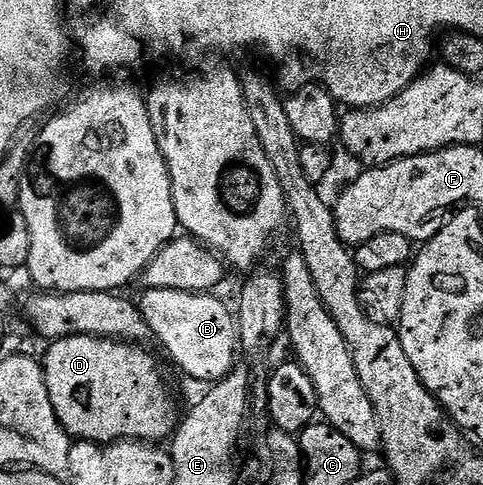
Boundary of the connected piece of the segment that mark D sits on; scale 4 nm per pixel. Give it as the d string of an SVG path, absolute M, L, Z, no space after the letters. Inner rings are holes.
M67 336L61 340L51 341L47 345L48 353L42 356L42 367L46 378L46 390L50 394L50 406L54 408L54 414L58 422L64 427L69 436L78 440L89 440L101 446L114 444L122 440L142 440L145 442L164 442L175 433L178 427L178 412L176 416L176 400L164 381L164 372L160 364L150 353L136 342L121 342L118 340L103 340L97 336Z

